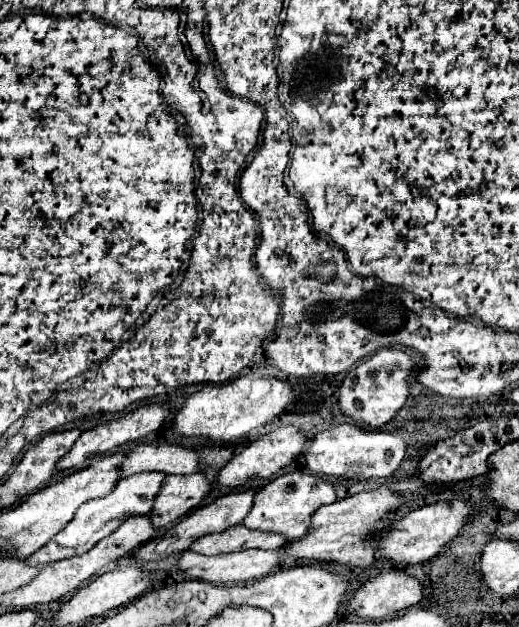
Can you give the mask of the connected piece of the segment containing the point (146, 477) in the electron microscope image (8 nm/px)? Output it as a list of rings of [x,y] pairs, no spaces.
[[[141,472],[141,474],[133,474],[133,476],[119,480],[115,490],[109,496],[87,502],[85,506],[81,506],[81,510],[77,510],[77,514],[65,526],[65,530],[61,530],[57,536],[53,536],[41,550],[31,554],[27,562],[49,564],[49,562],[55,562],[55,560],[61,560],[61,558],[71,558],[71,556],[89,552],[99,540],[103,540],[105,536],[115,532],[129,516],[147,514],[151,510],[153,502],[155,502],[157,492],[161,490],[165,478],[167,478],[167,474],[161,474],[161,472]]]

